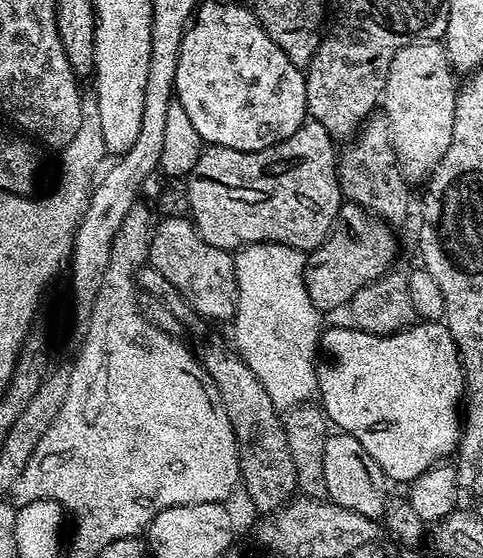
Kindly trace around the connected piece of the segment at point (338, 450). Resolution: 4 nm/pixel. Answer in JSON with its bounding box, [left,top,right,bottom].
[320,433,386,520]

